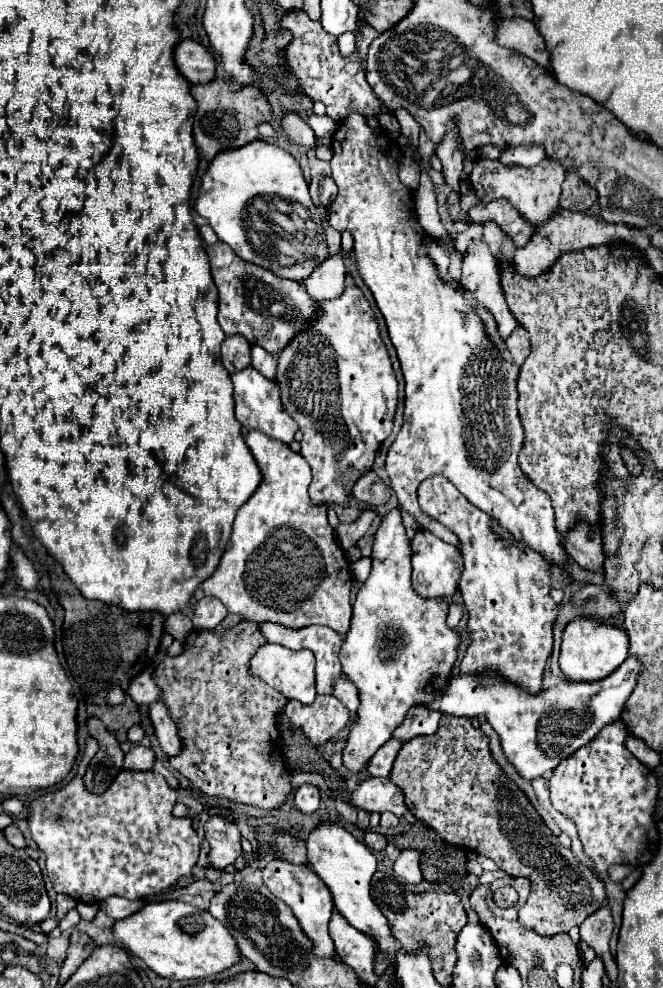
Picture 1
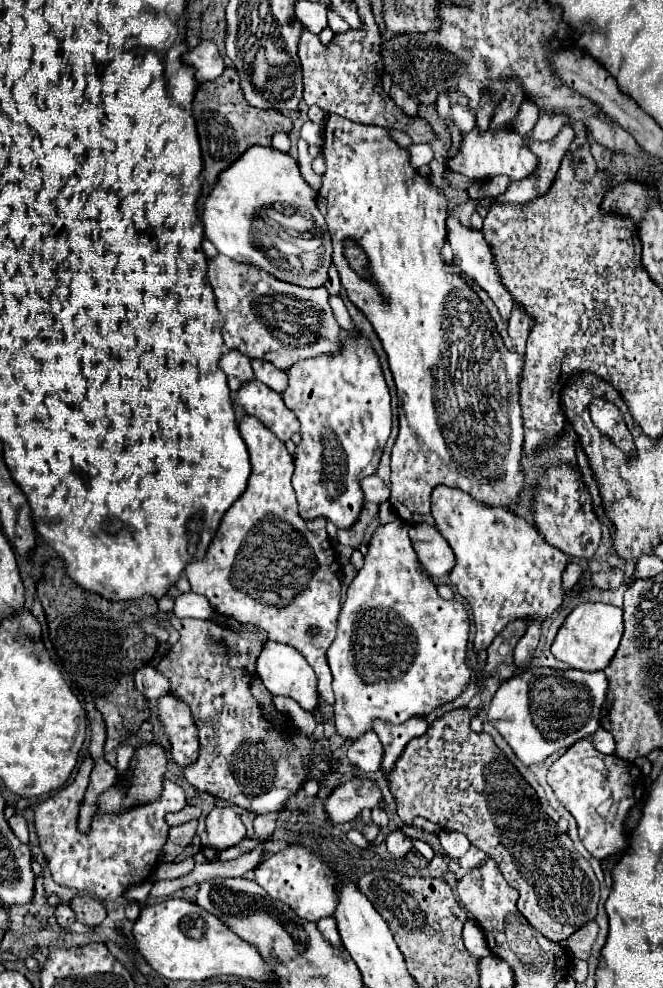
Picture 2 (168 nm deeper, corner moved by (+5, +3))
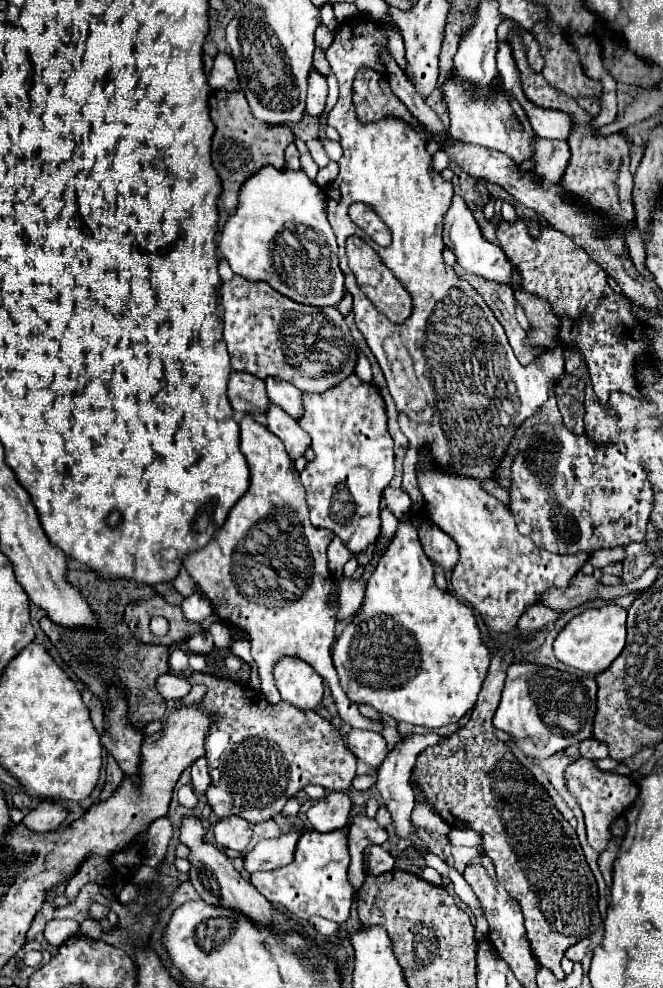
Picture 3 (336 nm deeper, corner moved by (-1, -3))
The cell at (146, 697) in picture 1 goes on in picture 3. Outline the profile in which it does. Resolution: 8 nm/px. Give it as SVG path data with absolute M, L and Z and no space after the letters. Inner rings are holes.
M161 674L161 678L157 678L157 692L165 700L179 700L185 694L189 694L189 690L191 690L189 682L175 674Z

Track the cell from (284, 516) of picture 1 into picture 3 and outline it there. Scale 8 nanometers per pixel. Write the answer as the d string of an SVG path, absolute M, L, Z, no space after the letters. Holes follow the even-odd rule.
M245 416L239 426L241 426L241 452L245 454L251 470L251 486L243 494L243 498L233 506L225 524L215 532L215 540L211 538L203 550L185 556L183 566L199 586L199 592L207 596L209 602L213 604L213 614L221 618L225 624L249 634L251 656L257 664L257 672L261 678L261 692L271 704L281 702L281 696L275 690L275 682L273 682L273 664L283 654L297 656L309 662L317 670L317 674L325 678L327 686L331 688L337 714L343 722L347 722L351 728L381 732L381 726L361 716L359 708L353 706L351 700L345 696L345 692L339 686L335 666L331 662L331 646L335 642L339 602L337 600L331 602L331 596L335 594L335 586L327 566L327 546L335 534L333 532L329 534L329 530L325 528L315 528L309 522L305 488L301 486L299 472L295 470L289 454L285 454L281 440L273 438L273 434L269 434L269 430L265 430L265 426L255 422L251 416Z

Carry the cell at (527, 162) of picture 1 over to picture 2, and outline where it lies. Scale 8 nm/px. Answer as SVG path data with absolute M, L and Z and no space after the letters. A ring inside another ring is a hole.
M539 110L539 120L537 120L537 124L535 124L535 128L533 128L533 132L531 132L529 138L531 140L541 140L541 142L543 140L551 140L551 138L555 138L559 134L559 130L565 124L569 124L567 116L557 114L557 112L549 114L549 112Z

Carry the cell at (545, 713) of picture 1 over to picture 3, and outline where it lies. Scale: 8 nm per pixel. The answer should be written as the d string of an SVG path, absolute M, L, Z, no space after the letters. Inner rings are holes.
M511 664L507 670L501 704L495 712L495 728L507 732L519 750L533 760L545 760L573 744L593 738L593 718L597 712L595 678L559 672L539 664Z

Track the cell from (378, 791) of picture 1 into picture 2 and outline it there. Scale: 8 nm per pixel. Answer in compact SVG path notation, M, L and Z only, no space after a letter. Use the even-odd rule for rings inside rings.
M351 778L337 786L327 800L323 802L323 810L331 822L343 824L351 822L363 808L383 808L383 796L375 782L367 778Z

